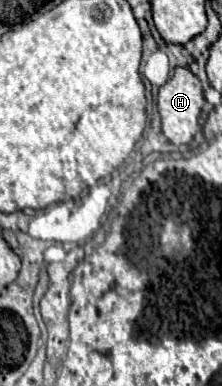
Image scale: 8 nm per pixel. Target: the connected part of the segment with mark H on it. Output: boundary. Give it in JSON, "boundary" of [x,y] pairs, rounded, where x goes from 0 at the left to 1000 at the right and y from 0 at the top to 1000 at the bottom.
{"boundary":[[[793,174],[784,194],[757,205],[748,220],[721,225],[712,241],[712,288],[730,308],[730,345],[784,370],[784,376],[838,376],[865,365],[874,345],[901,334],[892,329],[892,303],[910,293],[928,256],[910,236],[901,205],[838,174]]]}

